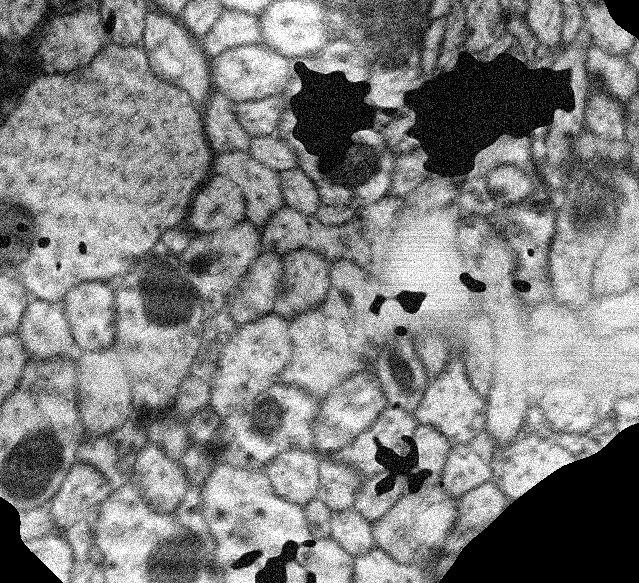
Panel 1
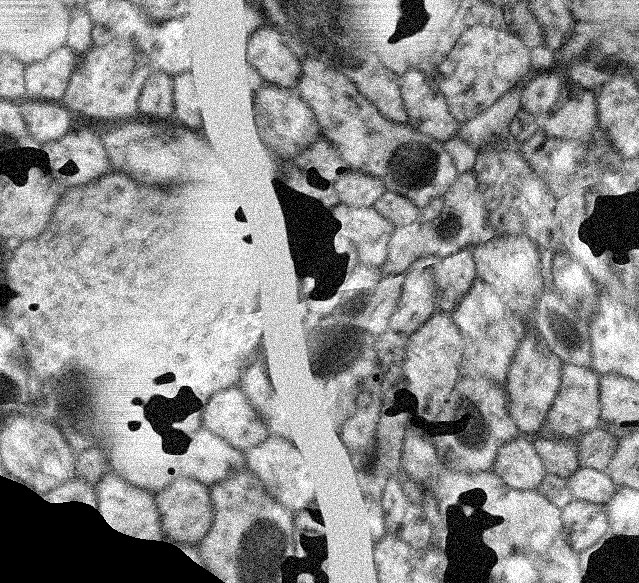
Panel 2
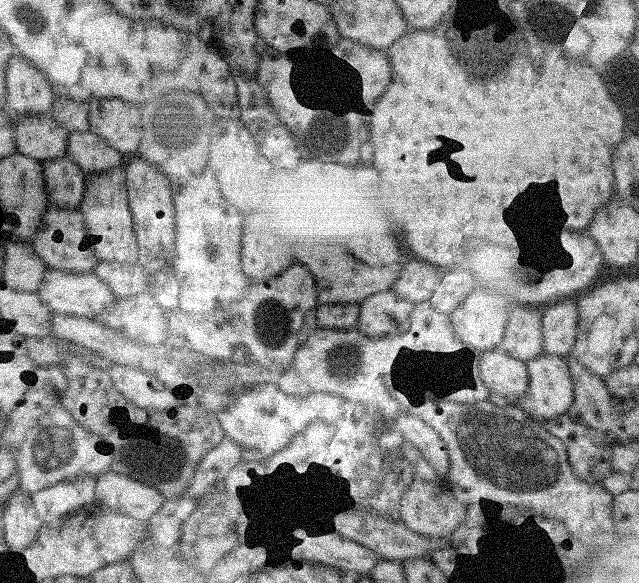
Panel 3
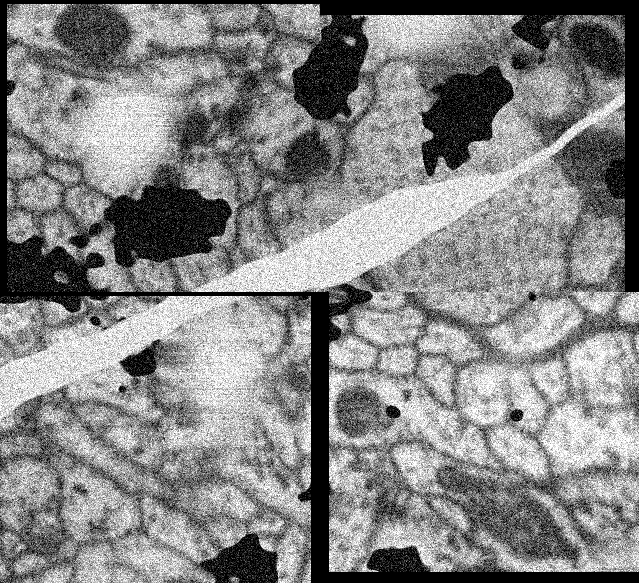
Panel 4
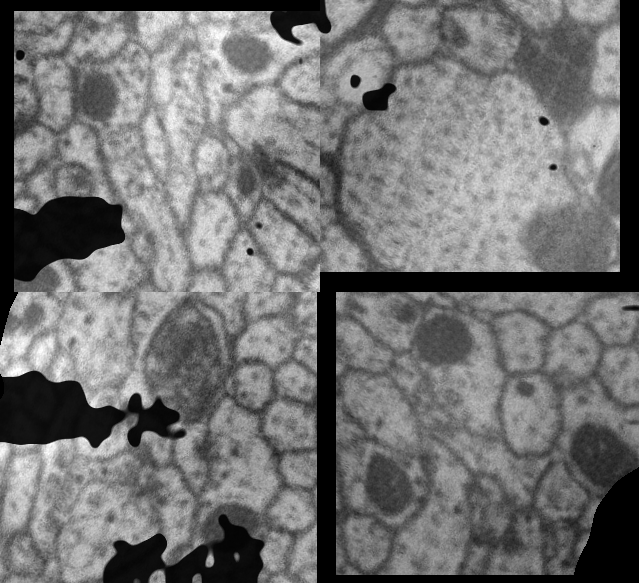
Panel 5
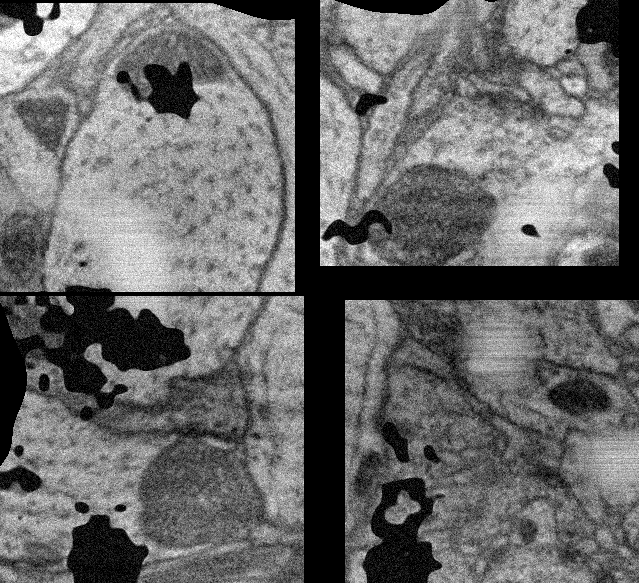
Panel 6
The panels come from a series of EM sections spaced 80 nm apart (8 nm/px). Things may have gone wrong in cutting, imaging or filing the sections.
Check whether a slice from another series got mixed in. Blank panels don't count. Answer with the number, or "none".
6

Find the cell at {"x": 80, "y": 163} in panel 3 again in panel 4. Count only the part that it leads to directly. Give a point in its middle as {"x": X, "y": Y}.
{"x": 91, "y": 210}

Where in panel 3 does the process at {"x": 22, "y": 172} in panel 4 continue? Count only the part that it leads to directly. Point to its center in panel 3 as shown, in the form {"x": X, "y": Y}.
{"x": 29, "y": 90}

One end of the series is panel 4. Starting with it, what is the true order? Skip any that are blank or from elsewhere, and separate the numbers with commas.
4, 1, 2, 5, 3

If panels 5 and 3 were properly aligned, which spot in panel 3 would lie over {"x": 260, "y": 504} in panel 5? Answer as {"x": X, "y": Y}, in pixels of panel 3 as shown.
{"x": 377, "y": 339}

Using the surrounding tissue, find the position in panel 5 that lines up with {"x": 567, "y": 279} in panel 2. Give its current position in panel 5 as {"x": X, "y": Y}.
{"x": 214, "y": 149}

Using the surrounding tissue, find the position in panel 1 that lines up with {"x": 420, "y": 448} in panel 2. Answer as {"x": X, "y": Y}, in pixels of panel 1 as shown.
{"x": 206, "y": 426}

